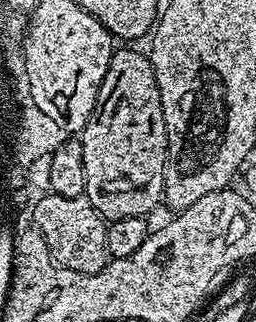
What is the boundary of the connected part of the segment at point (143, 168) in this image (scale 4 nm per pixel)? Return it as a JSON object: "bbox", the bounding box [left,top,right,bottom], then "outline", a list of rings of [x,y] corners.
{"bbox":[79,50,167,220],"outline":[[[114,50],[107,77],[99,85],[95,109],[79,138],[83,145],[83,169],[87,169],[84,196],[105,220],[146,217],[163,203],[167,133],[161,90],[144,50]]]}

